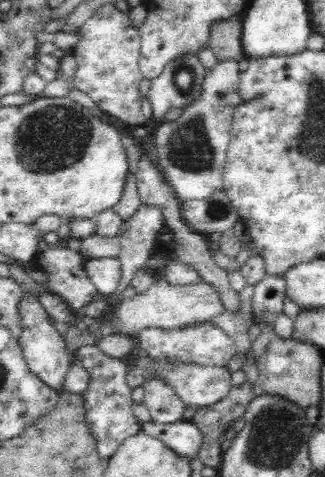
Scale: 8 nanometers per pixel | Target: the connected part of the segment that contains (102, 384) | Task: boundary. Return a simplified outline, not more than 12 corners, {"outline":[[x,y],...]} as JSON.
{"outline":[[95,344],[77,349],[89,372],[85,419],[109,459],[143,428],[127,366]]}

